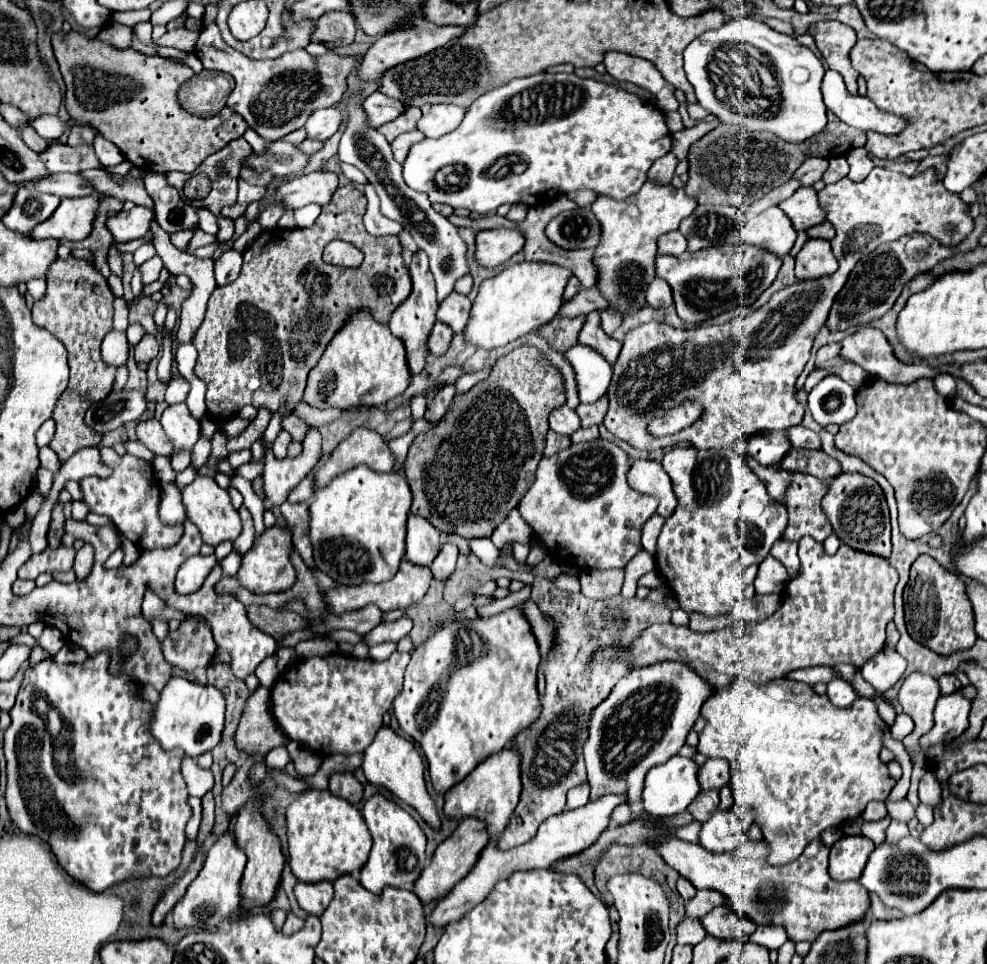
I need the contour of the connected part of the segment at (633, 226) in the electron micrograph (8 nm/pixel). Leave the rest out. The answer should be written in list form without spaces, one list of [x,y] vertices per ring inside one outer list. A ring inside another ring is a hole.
[[[645,182],[643,188],[629,200],[611,200],[599,196],[591,204],[591,212],[601,226],[601,240],[593,256],[597,270],[597,288],[609,302],[609,312],[633,316],[647,304],[645,292],[655,278],[657,240],[661,234],[677,230],[681,220],[687,218],[693,208],[697,208],[697,204],[695,200],[687,198],[685,190],[673,188],[671,184],[657,186],[651,182]]]

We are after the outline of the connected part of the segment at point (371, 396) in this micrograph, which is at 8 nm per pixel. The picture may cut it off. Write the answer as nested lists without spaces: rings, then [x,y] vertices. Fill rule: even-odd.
[[[359,308],[335,332],[317,366],[309,372],[303,400],[311,406],[327,402],[335,408],[351,408],[357,404],[379,406],[403,394],[409,382],[411,372],[407,368],[403,340],[393,336],[387,324],[377,322],[367,308]]]

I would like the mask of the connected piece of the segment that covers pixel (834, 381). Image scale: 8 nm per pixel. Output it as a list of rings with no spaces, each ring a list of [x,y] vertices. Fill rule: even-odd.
[[[827,374],[809,392],[809,410],[821,426],[845,424],[857,412],[857,390],[841,376]]]

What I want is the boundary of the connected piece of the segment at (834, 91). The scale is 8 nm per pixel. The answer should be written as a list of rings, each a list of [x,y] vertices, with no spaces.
[[[827,70],[823,80],[825,106],[845,124],[857,130],[875,130],[883,134],[899,134],[903,130],[903,118],[879,112],[867,96],[851,94],[843,82],[843,76],[835,70]]]

